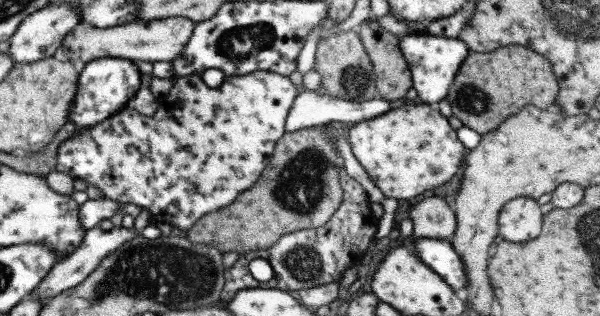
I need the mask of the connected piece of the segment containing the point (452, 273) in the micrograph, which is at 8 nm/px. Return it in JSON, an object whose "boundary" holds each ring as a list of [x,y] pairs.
{"boundary":[[[418,238],[411,247],[420,260],[439,274],[454,290],[466,286],[466,271],[463,262],[448,239]]]}

